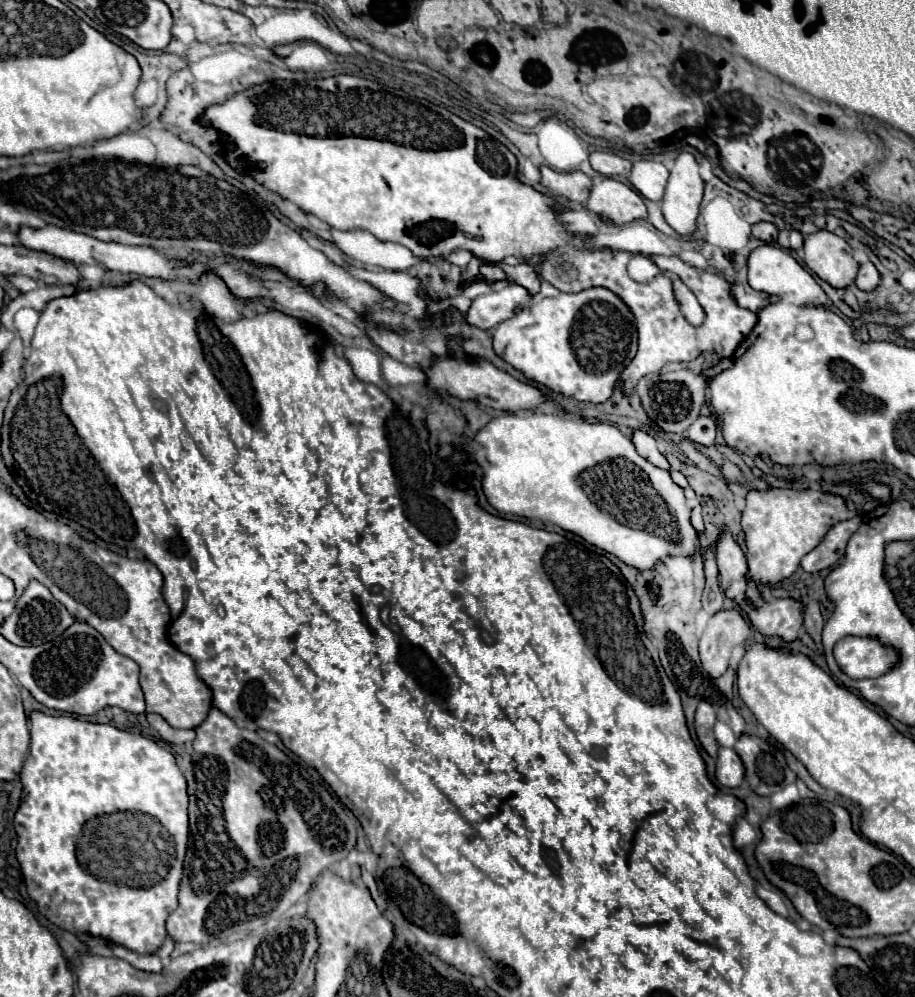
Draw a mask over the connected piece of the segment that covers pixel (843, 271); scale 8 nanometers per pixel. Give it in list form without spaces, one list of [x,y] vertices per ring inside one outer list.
[[[822,229],[804,239],[804,263],[832,287],[846,287],[856,279],[858,263],[852,257],[850,245]]]

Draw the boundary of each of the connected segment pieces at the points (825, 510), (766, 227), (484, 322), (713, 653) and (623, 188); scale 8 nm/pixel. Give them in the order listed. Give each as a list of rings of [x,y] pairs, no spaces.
[[[814,489],[750,491],[742,513],[742,529],[750,553],[748,577],[756,583],[778,583],[790,577],[798,569],[800,559],[822,541],[822,535],[844,519],[848,519],[848,509],[838,495]]]
[[[760,221],[756,225],[752,225],[752,235],[764,243],[770,243],[774,245],[776,243],[776,237],[778,237],[778,229],[776,225],[772,223],[766,223],[766,221]]]
[[[506,285],[504,289],[480,295],[468,309],[468,323],[478,329],[492,329],[498,323],[514,317],[518,309],[528,305],[532,295],[520,285]]]
[[[738,609],[720,611],[710,617],[700,637],[702,667],[712,679],[718,679],[728,669],[730,651],[734,645],[744,643],[750,637],[750,623]]]
[[[602,177],[600,181],[594,183],[586,207],[592,213],[612,219],[618,225],[648,215],[642,197],[632,187],[612,177]]]

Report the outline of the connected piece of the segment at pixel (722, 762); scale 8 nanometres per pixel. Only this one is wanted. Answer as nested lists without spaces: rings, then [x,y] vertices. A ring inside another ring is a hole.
[[[728,747],[718,749],[716,779],[724,787],[738,787],[744,781],[744,765],[734,749],[728,749]]]

